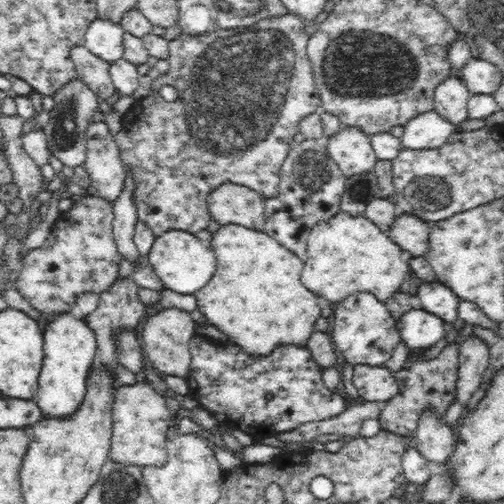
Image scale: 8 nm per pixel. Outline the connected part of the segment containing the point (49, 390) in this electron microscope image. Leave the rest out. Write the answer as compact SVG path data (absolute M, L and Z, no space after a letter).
M70 311L55 315L43 332L44 360L40 371L40 386L33 400L46 417L67 417L82 404L92 364L98 356L95 332L85 320L74 318Z

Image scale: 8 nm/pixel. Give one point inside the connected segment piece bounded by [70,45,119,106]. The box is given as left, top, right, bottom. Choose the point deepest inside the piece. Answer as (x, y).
(94, 71)

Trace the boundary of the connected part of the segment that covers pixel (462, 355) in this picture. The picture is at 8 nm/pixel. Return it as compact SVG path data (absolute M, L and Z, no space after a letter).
M476 335L465 337L459 345L459 372L457 374L456 399L466 406L468 400L482 380L482 374L489 368L491 357L488 343Z

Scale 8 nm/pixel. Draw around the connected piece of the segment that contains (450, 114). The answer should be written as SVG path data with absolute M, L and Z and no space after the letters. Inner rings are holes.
M460 76L443 80L434 94L434 109L446 120L459 125L468 118L468 98L472 94Z

